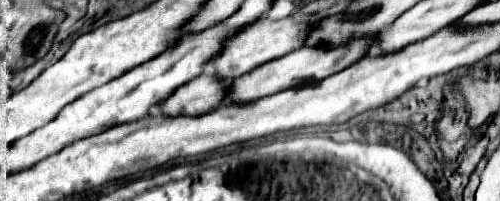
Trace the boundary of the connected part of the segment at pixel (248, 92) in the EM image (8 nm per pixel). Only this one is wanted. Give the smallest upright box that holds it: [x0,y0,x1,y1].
[226,36,374,104]

